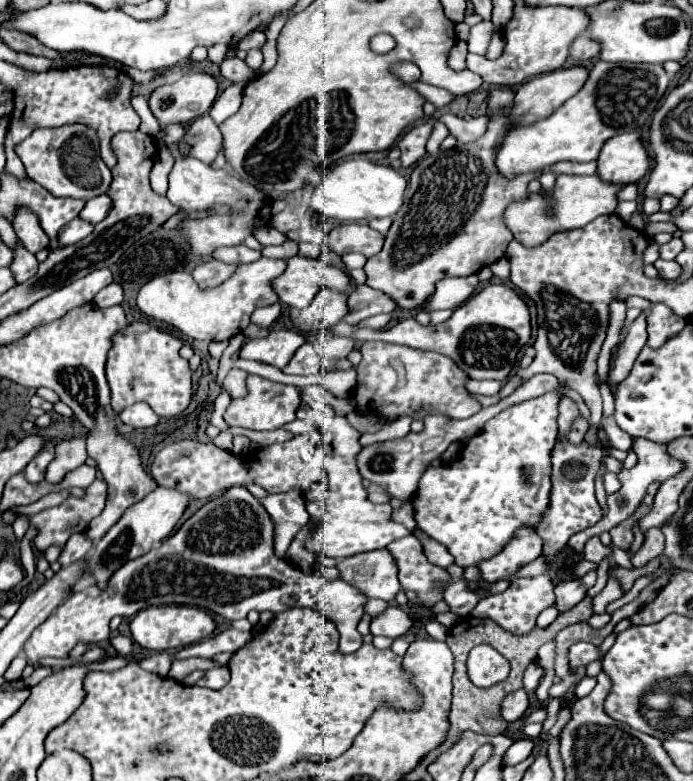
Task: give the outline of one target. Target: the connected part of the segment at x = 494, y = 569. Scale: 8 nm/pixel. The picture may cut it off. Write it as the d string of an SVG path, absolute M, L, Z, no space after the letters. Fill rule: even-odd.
M520 530L520 534L516 534L516 538L512 538L512 542L496 556L496 558L490 558L488 562L480 562L480 572L482 572L482 578L486 580L486 582L496 582L496 580L512 580L512 576L522 568L522 566L526 566L528 562L532 562L532 560L536 560L538 556L542 554L542 538L536 534L536 532L532 532L532 534L528 534L528 530Z

